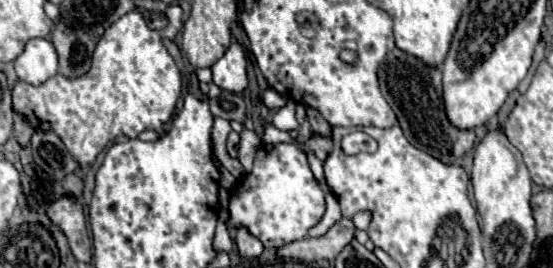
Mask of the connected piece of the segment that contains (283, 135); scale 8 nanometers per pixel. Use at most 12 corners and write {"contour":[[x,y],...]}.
{"contour":[[275,126],[263,130],[261,140],[267,144],[289,142],[297,144],[289,132]]}

